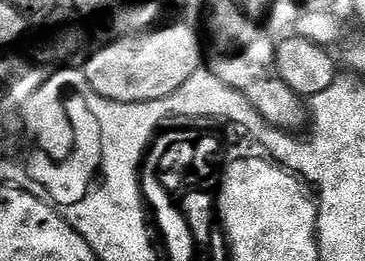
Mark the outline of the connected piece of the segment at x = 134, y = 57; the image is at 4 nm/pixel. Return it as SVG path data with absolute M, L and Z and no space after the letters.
M191 22L170 23L145 31L143 35L134 35L130 39L105 42L101 51L93 50L87 56L82 70L94 93L119 103L149 103L170 97L175 91L182 89L182 85L186 85L186 81L190 81L190 77L194 77L194 73L201 70L202 39Z

